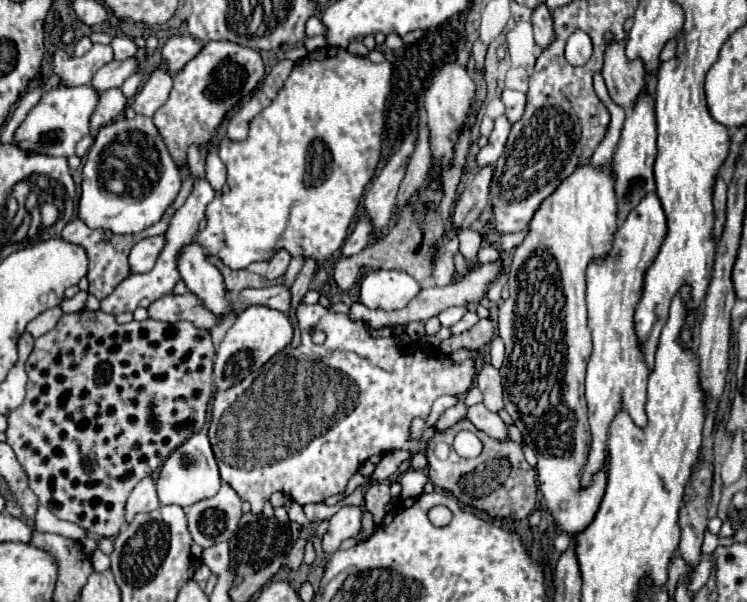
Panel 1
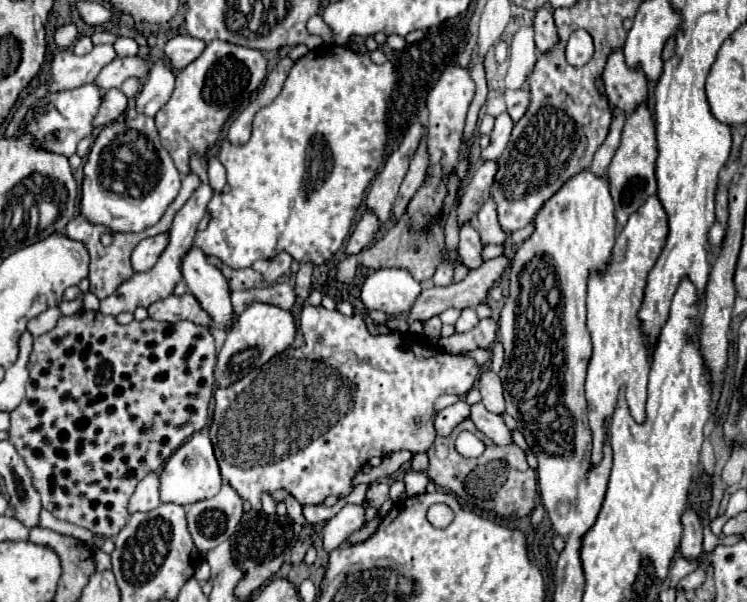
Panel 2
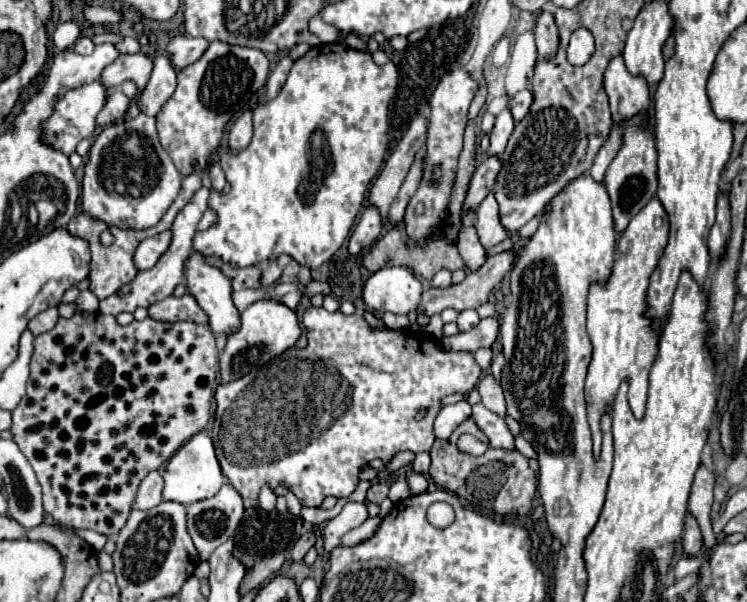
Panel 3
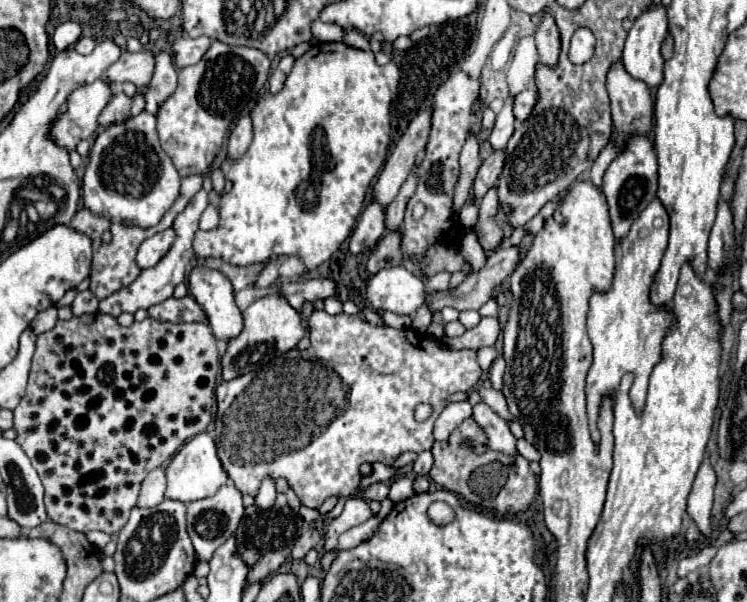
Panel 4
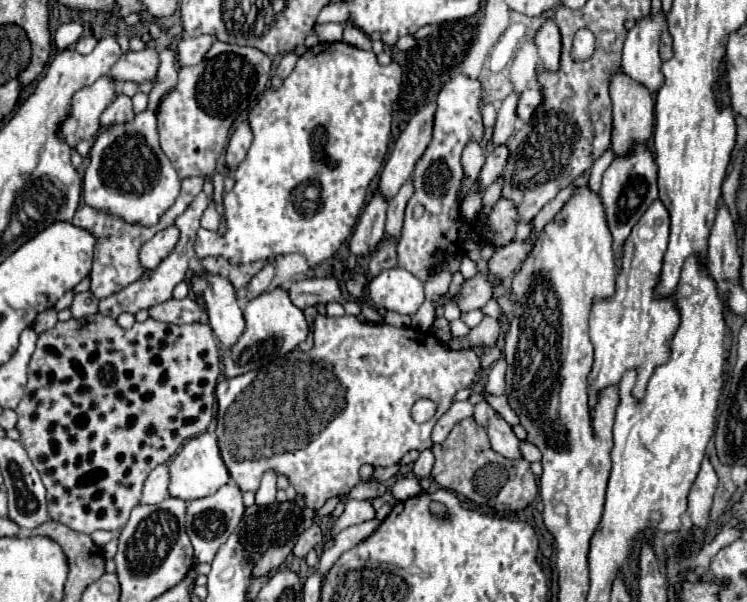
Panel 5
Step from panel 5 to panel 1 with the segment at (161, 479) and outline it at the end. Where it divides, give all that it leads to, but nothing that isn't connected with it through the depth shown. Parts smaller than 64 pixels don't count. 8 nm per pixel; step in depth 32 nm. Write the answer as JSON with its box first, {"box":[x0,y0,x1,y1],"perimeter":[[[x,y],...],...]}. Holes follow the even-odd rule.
{"box":[126,476,160,522],"perimeter":[[[146,476],[142,482],[136,484],[128,502],[126,502],[126,520],[130,522],[138,512],[152,512],[160,506],[156,496],[156,480],[154,476]]]}

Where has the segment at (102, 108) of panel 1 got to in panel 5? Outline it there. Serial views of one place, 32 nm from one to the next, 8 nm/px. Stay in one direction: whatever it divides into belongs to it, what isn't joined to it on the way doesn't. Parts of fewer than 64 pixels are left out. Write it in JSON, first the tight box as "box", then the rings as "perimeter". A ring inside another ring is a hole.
{"box":[100,94,134,126],"perimeter":[[[118,94],[116,100],[104,110],[104,114],[100,116],[100,122],[104,126],[114,126],[114,124],[126,124],[134,118],[134,110],[132,110],[132,100],[126,98],[124,94]]]}

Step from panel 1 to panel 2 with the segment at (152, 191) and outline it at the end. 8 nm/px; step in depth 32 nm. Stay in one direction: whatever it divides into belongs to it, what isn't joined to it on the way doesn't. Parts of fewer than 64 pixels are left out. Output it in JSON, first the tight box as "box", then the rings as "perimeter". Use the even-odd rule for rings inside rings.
{"box":[80,114,180,232],"perimeter":[[[138,114],[136,118],[120,118],[104,126],[90,148],[84,166],[80,214],[92,224],[104,224],[116,232],[142,232],[162,218],[166,208],[178,196],[180,182],[180,172],[160,144],[154,118],[144,114]],[[116,180],[124,182],[124,194],[112,190]]]}

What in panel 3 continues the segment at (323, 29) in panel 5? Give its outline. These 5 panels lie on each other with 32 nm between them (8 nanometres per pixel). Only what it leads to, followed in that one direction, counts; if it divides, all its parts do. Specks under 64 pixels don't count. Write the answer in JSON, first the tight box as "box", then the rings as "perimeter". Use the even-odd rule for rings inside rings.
{"box":[310,16,340,44],"perimeter":[[[314,16],[310,20],[310,32],[316,34],[324,44],[330,44],[330,42],[338,42],[340,40],[340,30],[334,28],[332,24],[322,22],[320,16]]]}

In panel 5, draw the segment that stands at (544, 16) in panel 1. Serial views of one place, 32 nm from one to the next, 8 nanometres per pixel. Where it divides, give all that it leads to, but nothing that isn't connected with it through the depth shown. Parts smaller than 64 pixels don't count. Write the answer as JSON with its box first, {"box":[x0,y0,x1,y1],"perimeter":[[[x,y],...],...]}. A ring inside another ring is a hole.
{"box":[534,20,560,72],"perimeter":[[[546,20],[534,42],[544,68],[548,68],[548,72],[556,72],[556,68],[560,68],[560,30],[554,20]]]}

